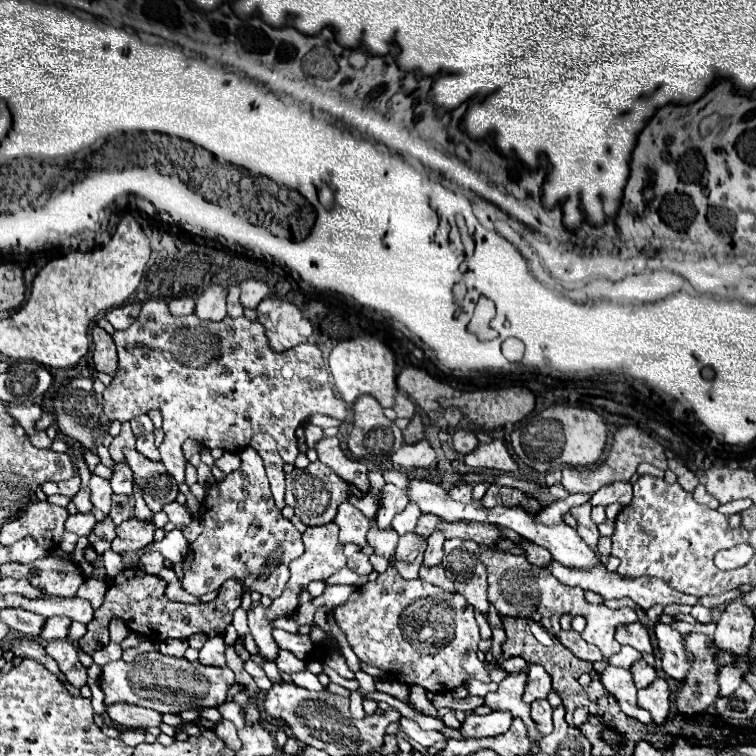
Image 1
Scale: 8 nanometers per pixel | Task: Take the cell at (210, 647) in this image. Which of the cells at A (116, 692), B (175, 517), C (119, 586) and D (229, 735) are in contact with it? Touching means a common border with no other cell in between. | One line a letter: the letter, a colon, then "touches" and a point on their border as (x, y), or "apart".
A: touches (216, 665)
B: apart
C: touches (214, 635)
D: apart

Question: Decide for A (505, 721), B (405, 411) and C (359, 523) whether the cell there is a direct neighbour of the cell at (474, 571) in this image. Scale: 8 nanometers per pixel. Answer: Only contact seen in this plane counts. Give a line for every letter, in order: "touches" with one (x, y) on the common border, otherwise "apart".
A: apart
B: apart
C: apart

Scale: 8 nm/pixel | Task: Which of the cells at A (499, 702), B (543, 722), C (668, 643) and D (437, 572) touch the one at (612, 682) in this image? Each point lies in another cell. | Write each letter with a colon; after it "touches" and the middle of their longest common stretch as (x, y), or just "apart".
A: apart
B: apart
C: apart
D: apart

